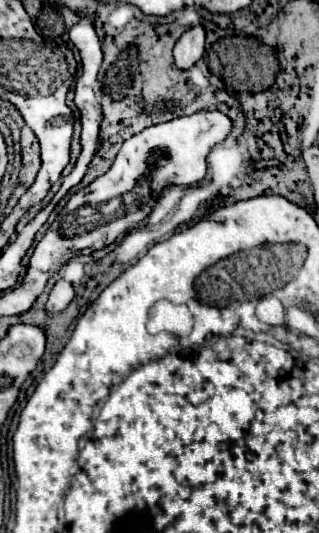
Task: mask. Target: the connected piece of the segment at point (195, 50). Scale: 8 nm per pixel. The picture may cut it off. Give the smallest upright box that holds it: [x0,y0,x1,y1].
[173,27,205,71]

